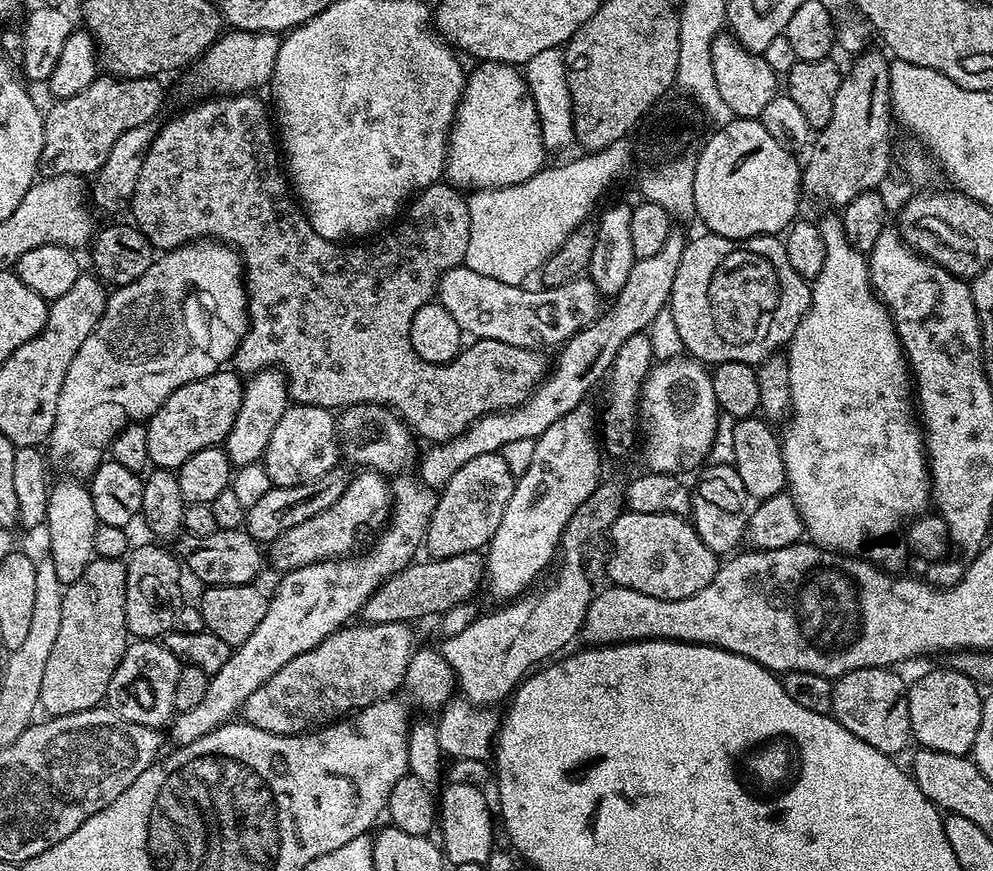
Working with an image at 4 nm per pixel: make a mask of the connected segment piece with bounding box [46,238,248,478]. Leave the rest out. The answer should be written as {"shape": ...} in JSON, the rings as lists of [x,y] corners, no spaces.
{"shape":[[[205,238],[203,240],[193,240],[189,243],[180,245],[179,248],[173,248],[171,250],[165,251],[163,254],[157,255],[152,261],[150,270],[146,270],[146,274],[142,274],[142,278],[138,278],[134,282],[129,284],[119,285],[109,295],[108,303],[104,305],[104,313],[102,318],[98,322],[98,326],[90,334],[90,338],[86,338],[86,342],[82,342],[81,348],[78,349],[78,354],[74,354],[74,362],[70,362],[70,370],[66,370],[66,382],[62,382],[62,394],[58,394],[58,414],[54,418],[54,426],[52,427],[52,432],[49,434],[46,441],[46,452],[50,457],[51,463],[56,464],[58,467],[64,471],[72,478],[88,478],[91,477],[92,473],[95,472],[96,468],[105,459],[106,453],[109,451],[112,439],[119,434],[123,428],[127,428],[129,424],[133,422],[147,422],[150,417],[155,414],[162,406],[162,402],[166,398],[170,398],[170,394],[174,394],[174,390],[178,390],[182,386],[186,386],[186,382],[194,382],[198,378],[206,378],[210,374],[221,371],[231,361],[232,356],[236,353],[236,348],[242,342],[242,338],[248,332],[248,294],[246,291],[246,285],[244,283],[244,278],[242,275],[242,265],[240,263],[240,253],[236,251],[235,248],[229,248],[227,244],[220,243],[219,240],[214,240],[211,238]]]}

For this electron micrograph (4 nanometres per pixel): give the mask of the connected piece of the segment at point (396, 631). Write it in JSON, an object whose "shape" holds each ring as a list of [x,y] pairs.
{"shape":[[[390,622],[389,624],[353,623],[332,632],[317,648],[298,654],[278,674],[274,674],[250,698],[246,698],[242,709],[242,720],[245,724],[258,726],[279,736],[299,736],[302,732],[327,726],[341,718],[347,717],[353,710],[359,710],[389,699],[405,683],[408,674],[408,663],[414,651],[412,644],[411,623]]]}

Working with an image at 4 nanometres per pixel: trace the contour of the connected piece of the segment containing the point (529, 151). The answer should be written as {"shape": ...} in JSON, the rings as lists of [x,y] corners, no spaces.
{"shape":[[[484,62],[471,69],[464,85],[464,94],[456,107],[456,121],[452,123],[450,147],[446,161],[446,176],[453,185],[464,190],[500,188],[526,182],[545,167],[546,149],[542,142],[538,110],[534,98],[528,93],[521,69],[511,64]]]}

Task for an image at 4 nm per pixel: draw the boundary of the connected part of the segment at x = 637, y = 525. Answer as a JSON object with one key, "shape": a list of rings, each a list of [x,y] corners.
{"shape":[[[624,510],[613,522],[610,529],[612,549],[608,552],[608,576],[617,588],[638,590],[642,594],[650,594],[663,600],[681,600],[690,598],[690,594],[698,594],[698,590],[706,590],[714,578],[718,567],[718,556],[702,542],[696,533],[691,519],[674,514],[638,514]]]}

